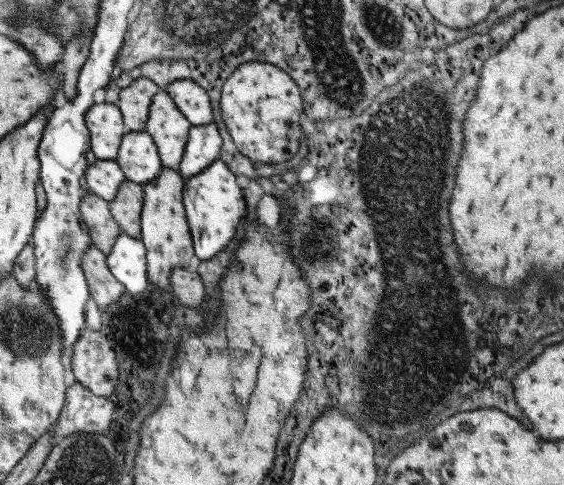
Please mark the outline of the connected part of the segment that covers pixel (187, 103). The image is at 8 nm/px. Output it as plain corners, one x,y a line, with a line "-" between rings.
178,79
166,85
165,90
193,126
214,122
210,96
195,81

